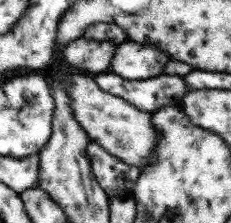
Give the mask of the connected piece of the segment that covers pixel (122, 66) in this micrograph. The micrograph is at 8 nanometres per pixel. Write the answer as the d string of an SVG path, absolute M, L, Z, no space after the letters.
M130 41L117 44L107 71L129 81L149 79L163 73L169 55L155 46Z

